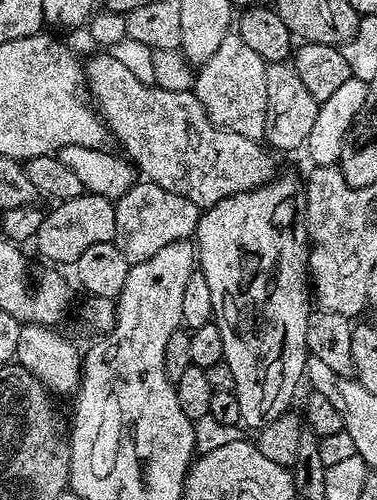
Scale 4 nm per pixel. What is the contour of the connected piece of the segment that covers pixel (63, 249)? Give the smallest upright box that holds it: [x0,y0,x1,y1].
[34,192,116,264]

